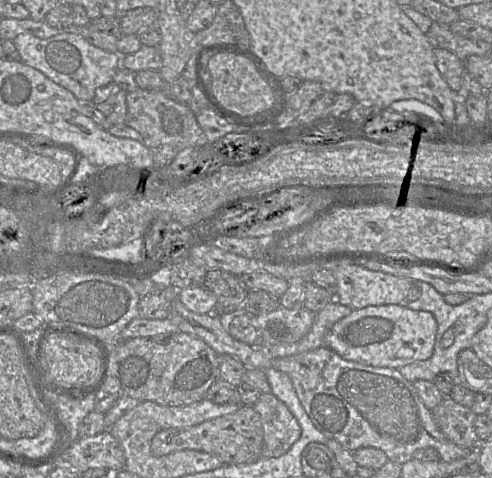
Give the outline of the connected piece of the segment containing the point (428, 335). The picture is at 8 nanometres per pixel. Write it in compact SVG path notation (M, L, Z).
M393 304L368 306L353 310L336 322L325 337L325 346L346 360L399 369L432 356L437 329L437 321L430 312Z

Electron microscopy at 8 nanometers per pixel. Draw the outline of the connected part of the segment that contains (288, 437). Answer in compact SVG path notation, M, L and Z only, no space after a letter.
M272 393L261 394L253 405L263 426L263 458L280 457L299 439L301 427L287 406Z

